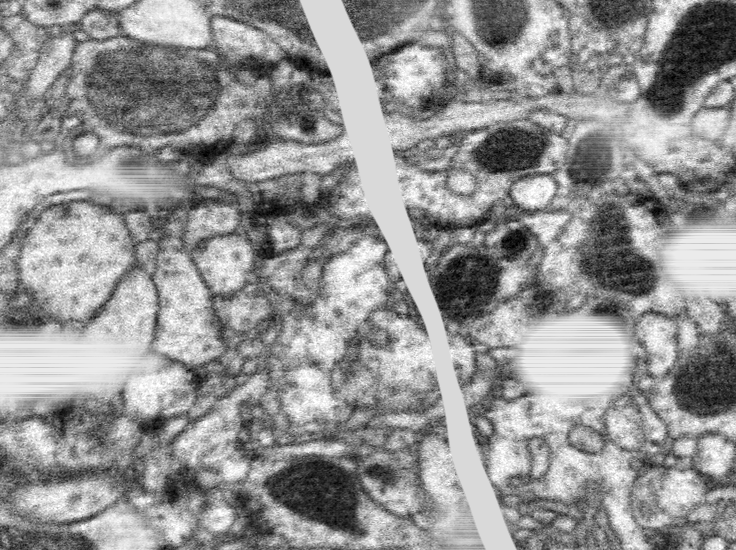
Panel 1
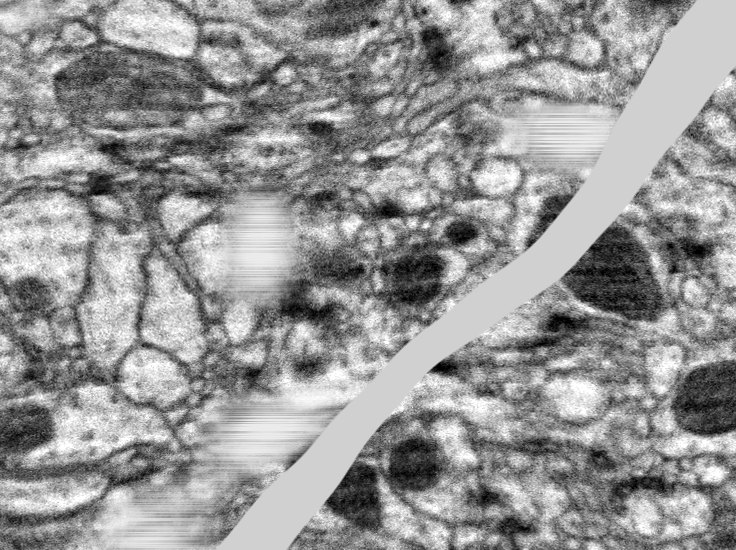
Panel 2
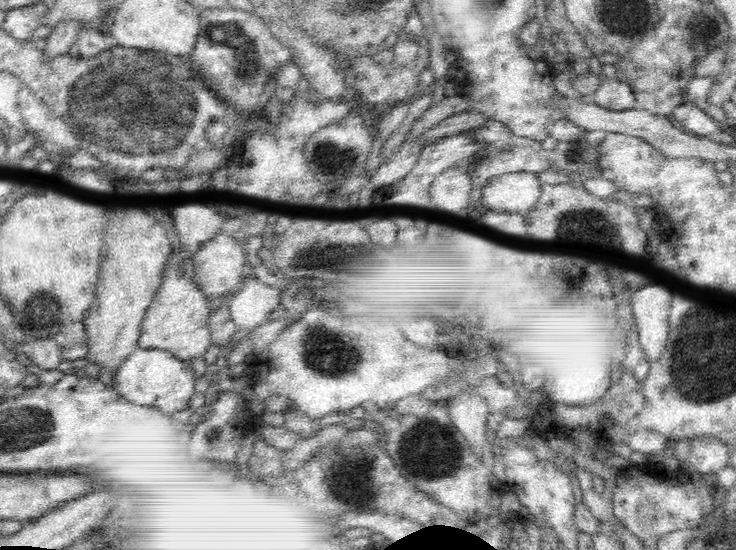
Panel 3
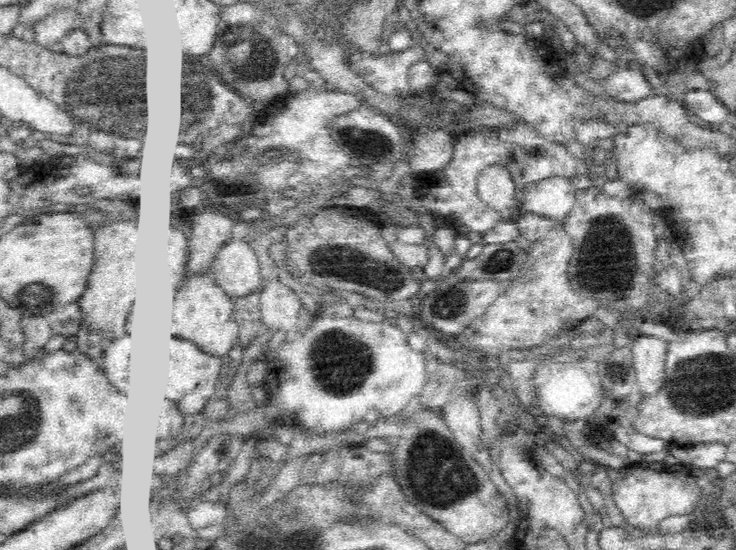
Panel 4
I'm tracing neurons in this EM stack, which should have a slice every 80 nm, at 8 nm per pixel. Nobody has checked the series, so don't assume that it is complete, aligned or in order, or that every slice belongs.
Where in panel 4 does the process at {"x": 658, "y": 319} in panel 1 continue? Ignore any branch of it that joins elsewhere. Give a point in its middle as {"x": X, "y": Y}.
{"x": 649, "y": 353}

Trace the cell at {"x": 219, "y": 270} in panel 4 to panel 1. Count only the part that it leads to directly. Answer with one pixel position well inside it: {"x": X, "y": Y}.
{"x": 222, "y": 265}

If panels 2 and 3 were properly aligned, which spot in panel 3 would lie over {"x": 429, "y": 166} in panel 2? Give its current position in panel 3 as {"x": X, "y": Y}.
{"x": 438, "y": 188}

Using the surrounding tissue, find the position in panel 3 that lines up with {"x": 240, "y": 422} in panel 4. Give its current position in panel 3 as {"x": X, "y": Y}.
{"x": 224, "y": 413}

